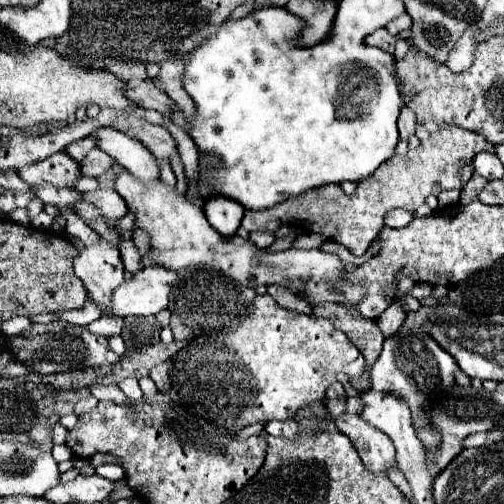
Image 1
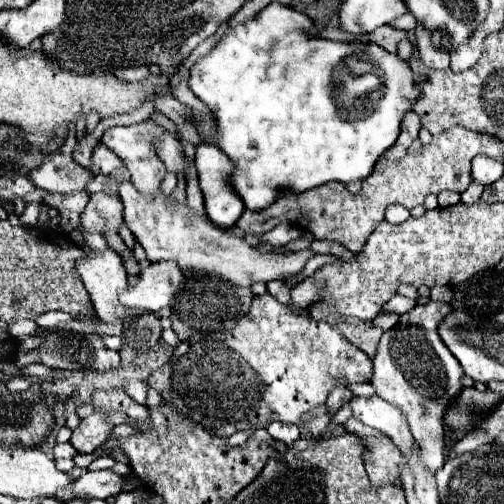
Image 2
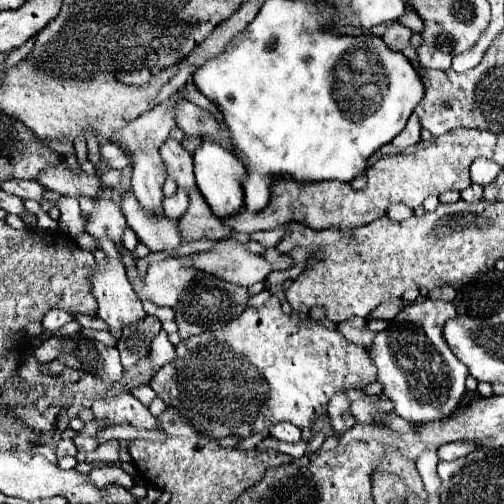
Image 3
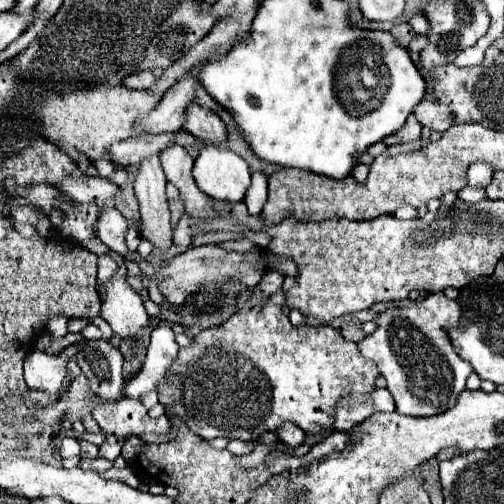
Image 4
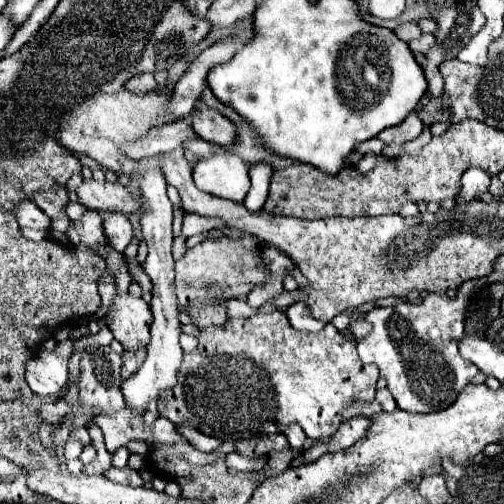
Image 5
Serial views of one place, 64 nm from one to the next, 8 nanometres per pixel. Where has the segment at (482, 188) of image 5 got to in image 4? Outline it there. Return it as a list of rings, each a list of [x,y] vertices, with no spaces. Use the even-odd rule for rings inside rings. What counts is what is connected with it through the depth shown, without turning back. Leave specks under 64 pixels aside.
[[[474,162],[470,168],[468,168],[468,184],[470,186],[480,186],[480,188],[486,188],[492,180],[492,174],[494,174],[494,168],[490,164],[484,164],[484,162]]]

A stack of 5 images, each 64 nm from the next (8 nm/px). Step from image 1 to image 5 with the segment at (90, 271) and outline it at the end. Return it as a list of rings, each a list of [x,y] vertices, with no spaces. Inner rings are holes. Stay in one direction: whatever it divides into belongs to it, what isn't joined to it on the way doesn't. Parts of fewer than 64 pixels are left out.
[[[130,292],[116,294],[112,306],[106,312],[108,328],[112,330],[114,338],[130,350],[146,346],[150,342],[150,324],[152,312],[150,306]]]

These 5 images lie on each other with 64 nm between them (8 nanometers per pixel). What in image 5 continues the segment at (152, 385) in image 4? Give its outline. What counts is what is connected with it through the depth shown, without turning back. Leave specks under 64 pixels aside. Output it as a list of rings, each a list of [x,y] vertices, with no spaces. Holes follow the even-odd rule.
[[[148,166],[140,180],[140,192],[142,192],[142,216],[140,216],[140,228],[142,236],[148,244],[148,258],[144,262],[144,270],[152,280],[152,340],[148,344],[148,356],[140,370],[122,382],[122,394],[128,406],[132,406],[136,412],[146,412],[146,402],[152,398],[158,398],[164,390],[172,388],[176,384],[176,372],[182,360],[182,348],[178,344],[180,336],[180,322],[178,322],[178,304],[174,294],[174,260],[172,260],[172,204],[166,196],[166,180],[162,176],[162,170],[158,166]]]

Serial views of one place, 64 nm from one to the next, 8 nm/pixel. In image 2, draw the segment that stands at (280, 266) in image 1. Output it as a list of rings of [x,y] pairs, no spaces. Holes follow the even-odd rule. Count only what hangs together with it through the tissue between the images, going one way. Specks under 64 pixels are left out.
[[[122,180],[118,184],[118,196],[124,204],[124,220],[136,240],[148,254],[150,262],[160,260],[174,260],[180,268],[194,268],[216,274],[224,280],[234,282],[236,286],[252,286],[256,282],[270,282],[270,280],[296,280],[306,262],[316,256],[312,250],[300,252],[270,252],[262,254],[254,246],[250,246],[244,238],[228,234],[216,226],[212,226],[206,218],[194,214],[188,206],[168,206],[168,194],[162,190],[154,192],[152,196],[140,196],[132,180]]]

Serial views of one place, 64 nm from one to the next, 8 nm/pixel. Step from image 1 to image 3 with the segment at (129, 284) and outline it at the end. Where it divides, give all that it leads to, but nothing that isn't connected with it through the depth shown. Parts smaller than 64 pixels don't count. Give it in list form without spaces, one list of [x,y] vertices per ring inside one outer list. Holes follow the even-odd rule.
[[[166,258],[148,266],[142,278],[140,302],[152,302],[154,306],[174,306],[182,290],[200,274],[200,270],[188,266],[188,260]]]

